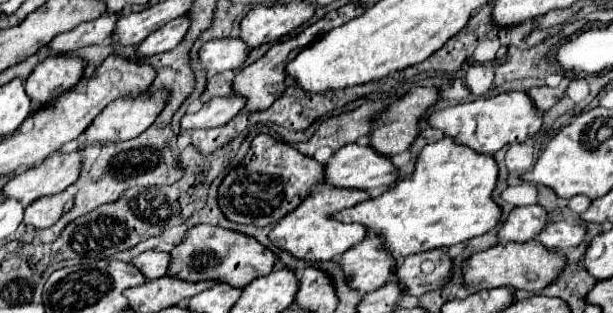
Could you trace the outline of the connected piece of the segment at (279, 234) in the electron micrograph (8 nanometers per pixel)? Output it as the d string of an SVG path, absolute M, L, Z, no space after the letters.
M324 185L322 189L316 189L314 195L306 197L306 201L298 205L298 209L294 209L290 215L278 221L278 225L270 233L270 241L276 247L286 249L294 257L300 257L306 261L318 261L318 259L328 261L328 259L342 257L352 245L358 245L358 241L362 241L368 231L360 223L342 223L334 215L340 209L354 207L366 199L370 199L370 193L364 189L336 189L332 185Z

